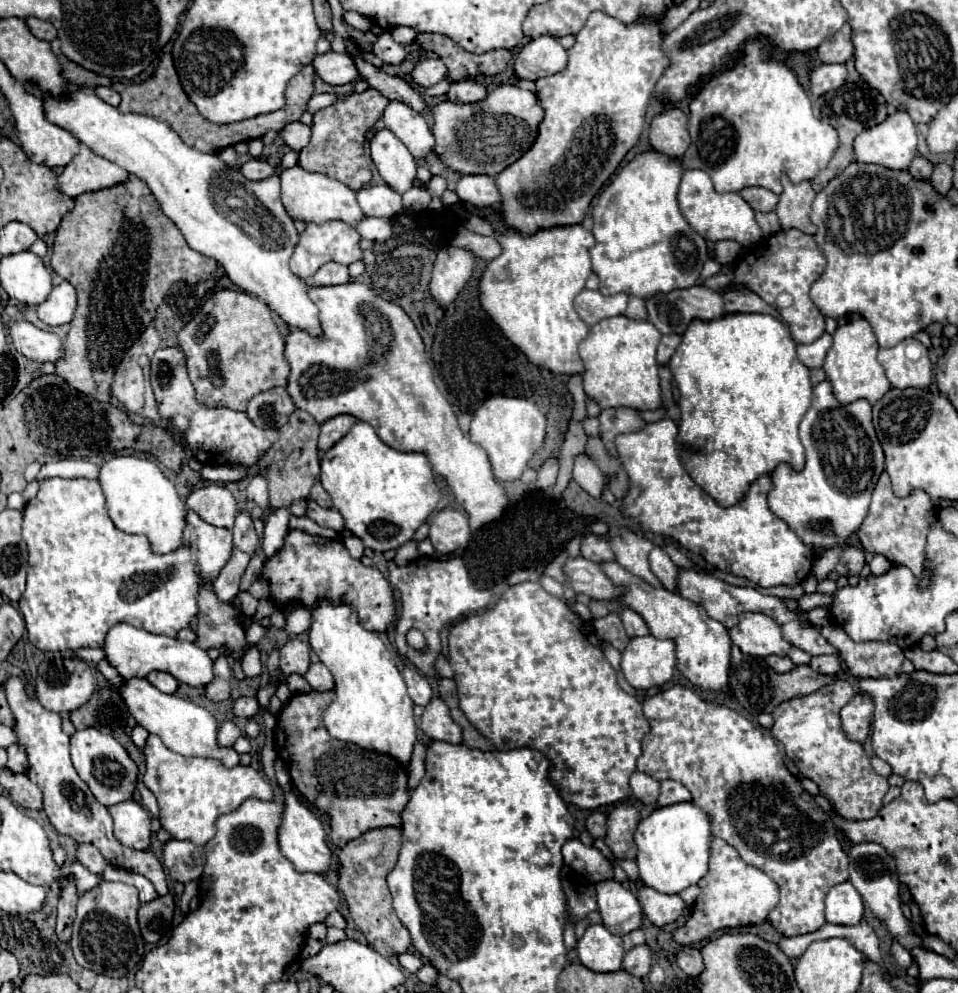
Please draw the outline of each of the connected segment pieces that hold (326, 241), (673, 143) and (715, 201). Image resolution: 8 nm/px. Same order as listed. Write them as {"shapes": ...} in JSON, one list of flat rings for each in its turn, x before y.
{"shapes":[[[328,221,326,225,316,225,316,223,306,223,306,229,300,233,298,245,290,257,290,269,294,275,300,279,312,277,324,263,336,261,342,265,350,265,354,261,360,261,364,251,360,249,360,233,346,225,344,221]],[[668,109,654,117,650,125,650,143,664,155,682,157,692,143,688,135,688,117,680,109]],[[698,169,684,171,678,191,678,205,688,225,708,241,734,239,744,247,752,247,764,241,764,233,754,221,752,207,738,193,722,193,722,195,716,193,712,179,704,171]]]}

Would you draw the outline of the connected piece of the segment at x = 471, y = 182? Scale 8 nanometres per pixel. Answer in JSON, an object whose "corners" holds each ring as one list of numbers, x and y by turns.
{"corners":[[464,175,456,185,456,193,464,203,476,207,492,207,502,201,494,179,488,175]]}

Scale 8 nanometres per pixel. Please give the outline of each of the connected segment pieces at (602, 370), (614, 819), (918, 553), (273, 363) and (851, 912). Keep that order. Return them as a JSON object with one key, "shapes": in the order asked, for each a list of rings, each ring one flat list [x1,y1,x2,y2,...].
{"shapes":[[[624,315,608,317,590,329,586,341,580,343,580,357,584,361,584,391,594,397,602,409,630,407,630,409,660,409,662,387,658,377,656,349,662,333,650,321,632,321]],[[620,803,608,813,606,821,606,845,612,849,614,857,618,859,634,859,636,857,636,843,634,831,640,821,640,811,634,805]],[[882,473,876,489,872,491,872,503,864,523,858,529,858,537,866,551,882,553,888,561,906,565,912,569,914,575,920,575,924,565,926,533,930,529,932,519,936,519,936,509,932,507,930,497,924,491,912,491,906,497,898,497,890,489,888,473]],[[218,291,214,293,202,311,178,333,178,347,186,355,188,375,196,389,196,399,206,407,228,407,234,411,246,411,248,401,264,389,286,387,288,383,288,363,284,361,284,335,280,333,270,309,258,297,246,291]],[[850,881,834,885,826,895,826,921,836,925,856,925,864,913,860,893]]]}

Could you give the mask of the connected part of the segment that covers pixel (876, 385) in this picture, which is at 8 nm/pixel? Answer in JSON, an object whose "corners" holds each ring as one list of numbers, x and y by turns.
{"corners":[[852,319,852,321,838,325,838,329,834,333,834,343,832,343,832,347,824,359,822,369,828,377,828,381,832,383,834,397,842,405,848,405,856,399,866,399,874,405,876,401,880,401,880,397,888,389,892,389,892,385,886,379,884,367,876,359,876,353,878,353,878,343,876,343,876,337,874,337,868,321]]}

